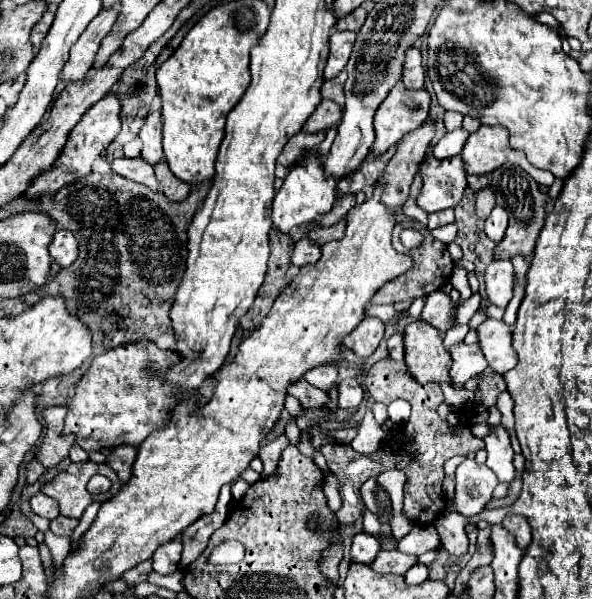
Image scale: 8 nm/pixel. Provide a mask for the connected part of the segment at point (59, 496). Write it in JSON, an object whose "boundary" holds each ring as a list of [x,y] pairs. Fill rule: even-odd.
{"boundary":[[[93,461],[71,463],[67,471],[59,473],[53,481],[49,481],[45,487],[41,487],[41,491],[45,495],[51,495],[53,499],[59,501],[61,515],[76,519],[81,518],[85,508],[93,501],[109,501],[113,495],[119,493],[119,489],[121,489],[121,481],[119,481],[117,473],[109,465],[97,465]],[[97,473],[107,475],[113,483],[105,495],[93,495],[87,491],[87,481]]]}

